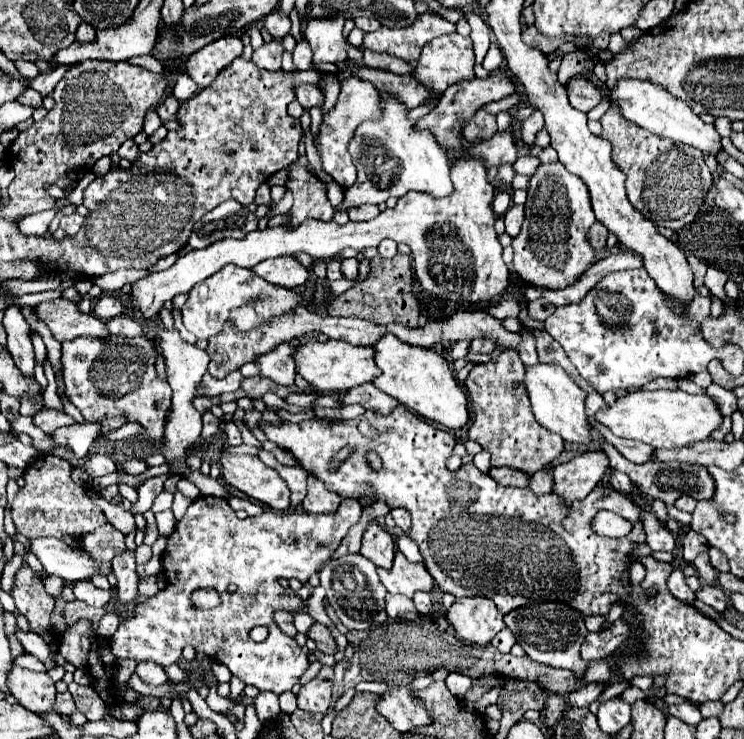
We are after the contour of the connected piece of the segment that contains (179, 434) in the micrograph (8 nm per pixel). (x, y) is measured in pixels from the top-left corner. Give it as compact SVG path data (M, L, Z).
M164 329L160 333L160 349L162 349L162 355L166 359L166 371L168 371L168 383L174 391L172 395L172 415L166 423L166 431L164 431L164 447L162 447L162 455L166 457L166 461L172 465L170 471L176 471L176 473L182 473L186 475L186 479L194 481L196 487L200 489L202 495L214 495L214 497L224 497L228 499L228 489L226 485L222 485L218 479L212 479L212 477L206 477L202 475L200 471L190 471L184 463L186 455L188 455L188 447L192 443L196 443L196 439L200 437L200 431L202 431L202 415L192 407L192 399L194 399L194 389L196 385L202 381L206 369L208 369L208 355L206 351L200 351L196 349L194 345L182 341L182 337L178 335L178 331L168 331Z

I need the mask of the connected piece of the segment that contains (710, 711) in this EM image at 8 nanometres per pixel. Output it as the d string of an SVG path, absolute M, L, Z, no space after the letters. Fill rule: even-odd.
M706 701L700 705L700 713L704 719L708 717L720 717L724 711L724 703L722 701Z

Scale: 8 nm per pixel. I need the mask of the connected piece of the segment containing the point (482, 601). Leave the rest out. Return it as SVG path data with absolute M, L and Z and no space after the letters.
M466 597L456 599L448 609L448 621L456 629L456 635L470 645L486 645L492 637L506 627L502 613L494 601L486 597Z

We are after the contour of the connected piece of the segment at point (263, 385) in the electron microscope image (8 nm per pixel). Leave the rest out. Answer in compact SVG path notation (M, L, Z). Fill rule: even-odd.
M260 375L244 377L240 389L242 389L242 391L246 393L246 397L250 397L250 399L262 399L266 393L276 393L278 397L284 399L284 397L290 393L288 389L284 389L284 387L276 385L274 381L266 379L266 377L260 377Z

